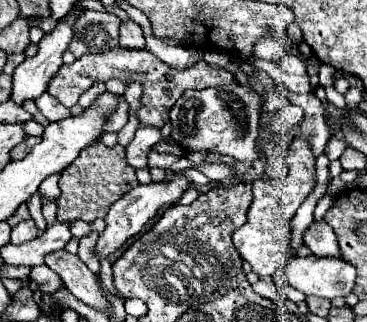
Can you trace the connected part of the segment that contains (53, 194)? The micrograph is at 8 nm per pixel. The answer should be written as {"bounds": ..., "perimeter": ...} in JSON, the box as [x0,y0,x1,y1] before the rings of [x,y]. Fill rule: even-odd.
{"bounds":[40,173,60,201],"perimeter":[[[58,173],[50,175],[48,179],[44,179],[44,183],[40,185],[40,193],[42,193],[44,197],[48,197],[48,199],[56,201],[56,199],[58,199],[58,195],[60,195],[60,189],[58,189],[58,179],[60,179],[60,175],[58,175]]]}

